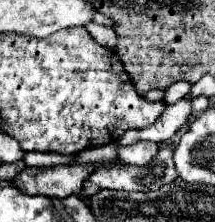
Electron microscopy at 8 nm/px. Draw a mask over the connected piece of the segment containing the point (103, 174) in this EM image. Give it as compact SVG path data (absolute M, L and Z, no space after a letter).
M159 148L159 158L145 166L127 166L113 164L101 166L91 174L91 182L99 188L109 190L127 190L127 192L147 192L159 190L163 184L171 184L177 178L177 170L173 166L173 148Z

